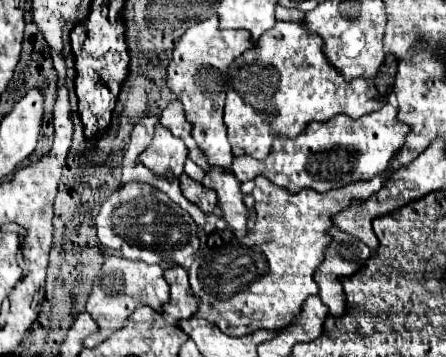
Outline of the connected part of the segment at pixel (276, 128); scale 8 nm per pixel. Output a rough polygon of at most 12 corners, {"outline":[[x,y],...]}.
{"outline":[[278,21],[230,65],[236,157],[388,102],[322,39]]}

